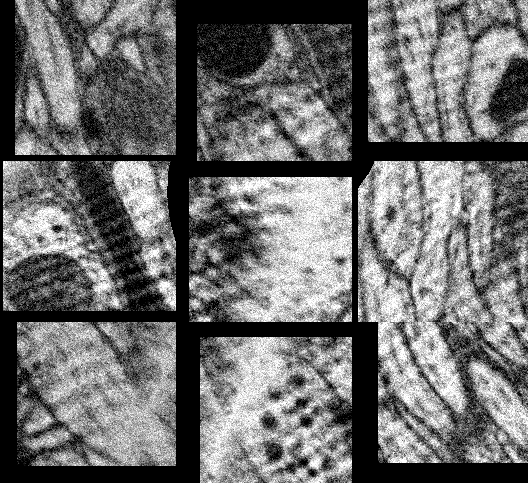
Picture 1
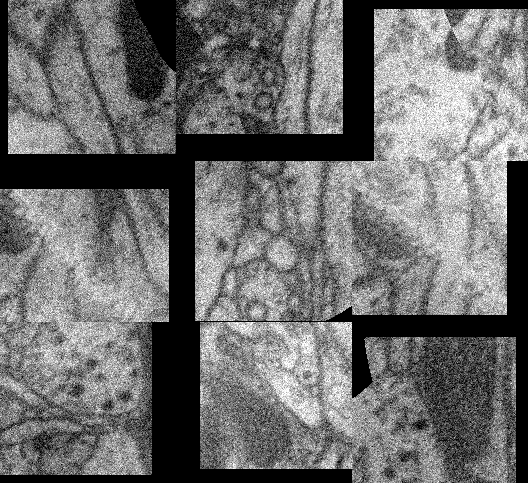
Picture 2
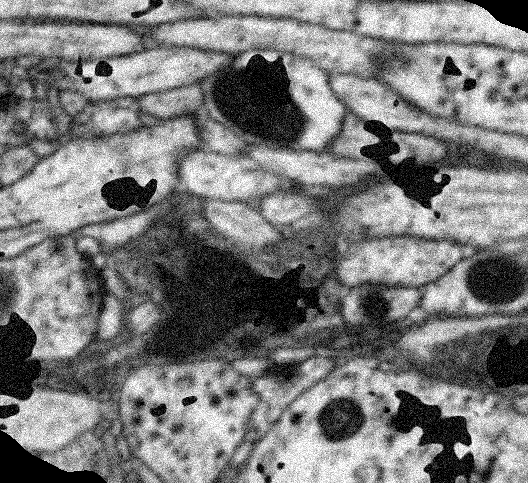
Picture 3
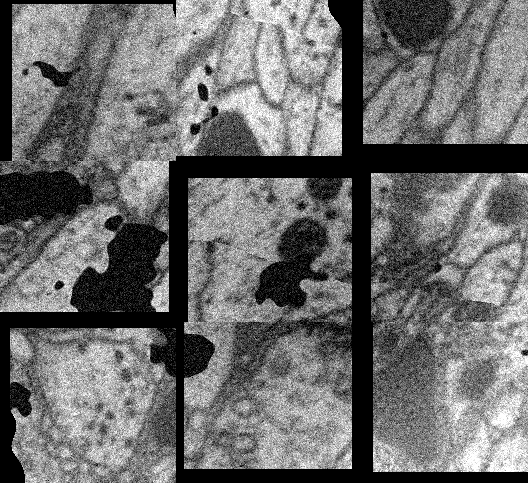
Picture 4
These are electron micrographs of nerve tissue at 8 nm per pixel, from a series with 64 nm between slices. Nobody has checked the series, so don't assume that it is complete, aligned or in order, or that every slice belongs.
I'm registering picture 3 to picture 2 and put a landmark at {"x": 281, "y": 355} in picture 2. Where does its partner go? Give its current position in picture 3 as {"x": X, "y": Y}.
{"x": 305, "y": 237}

